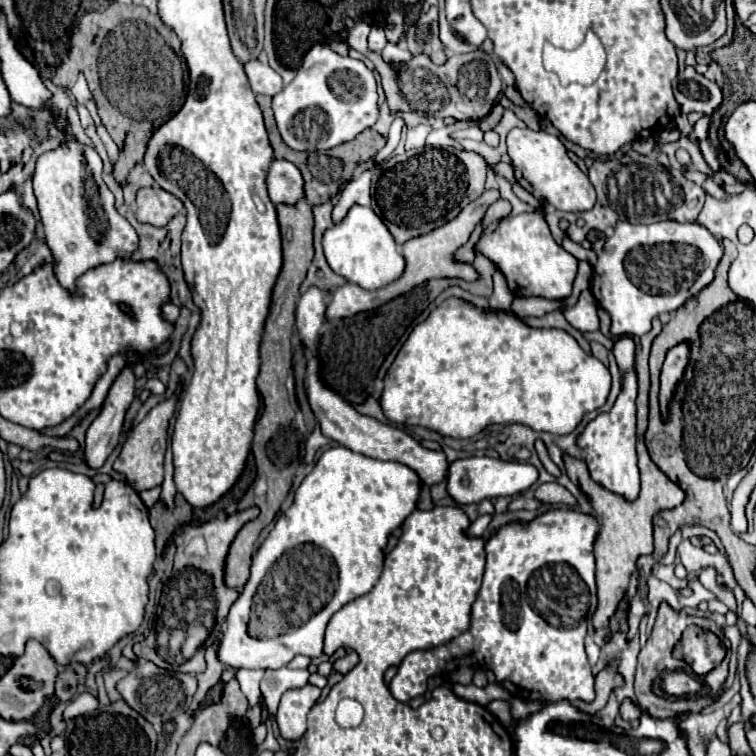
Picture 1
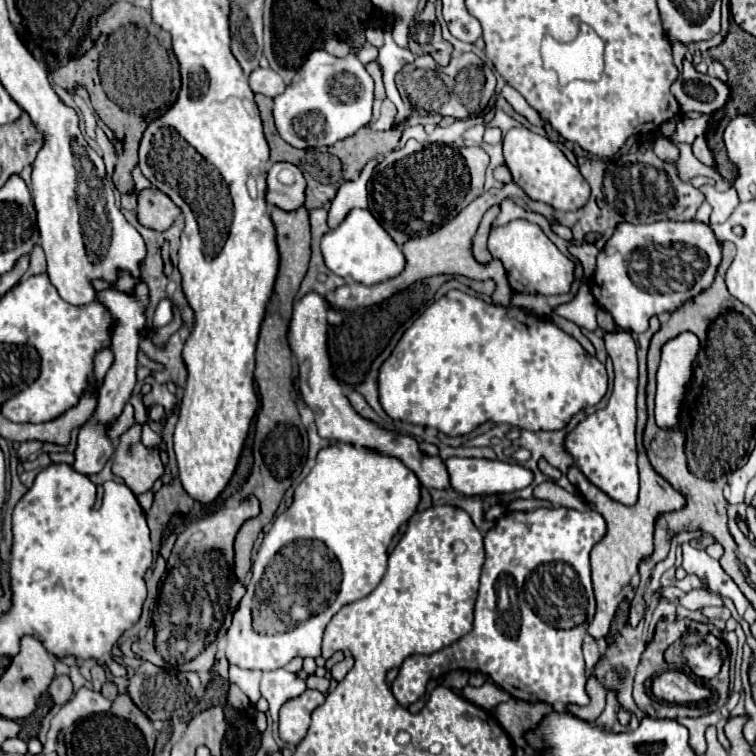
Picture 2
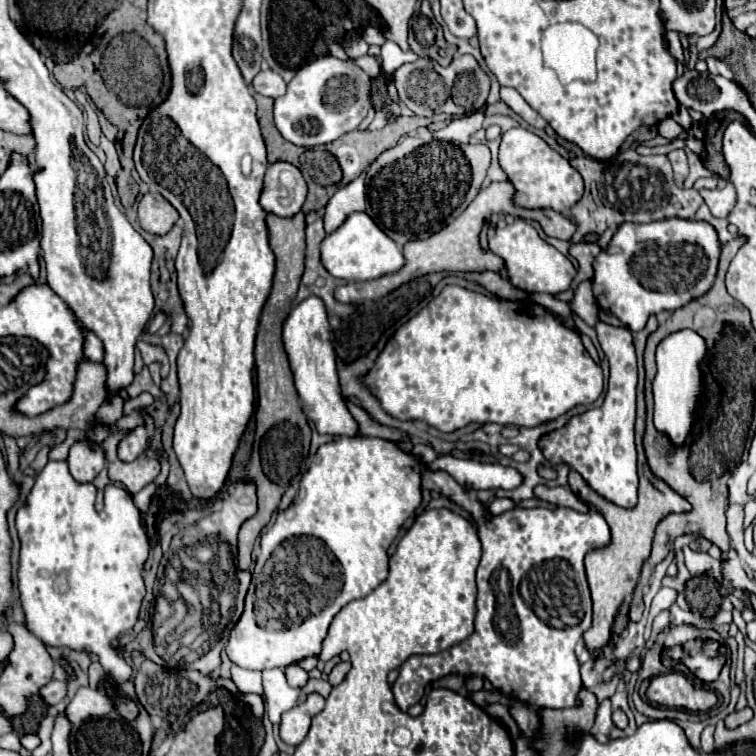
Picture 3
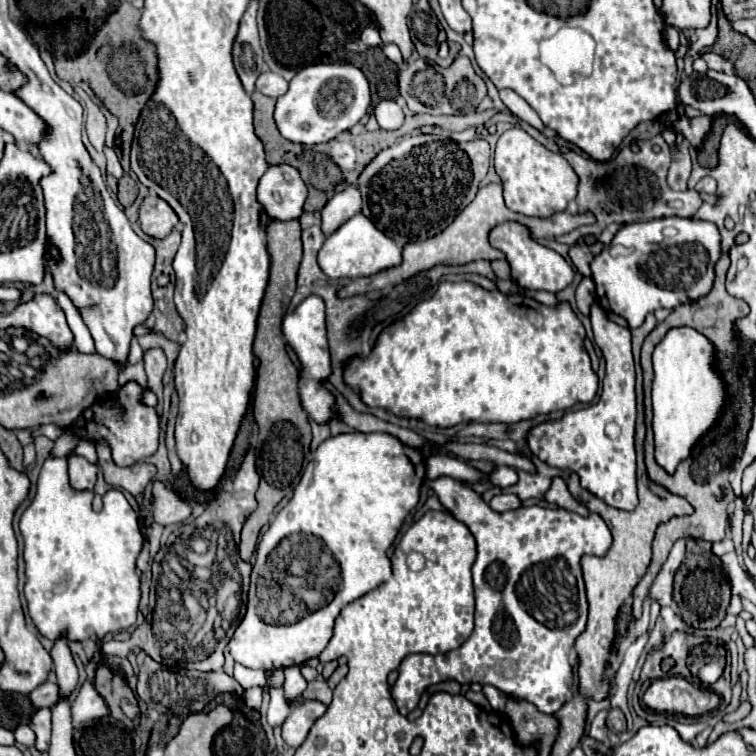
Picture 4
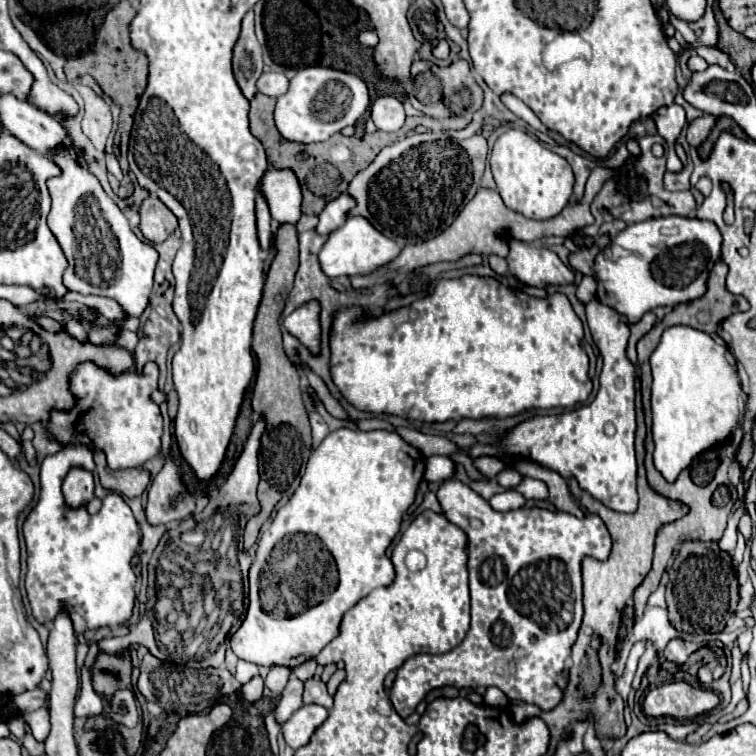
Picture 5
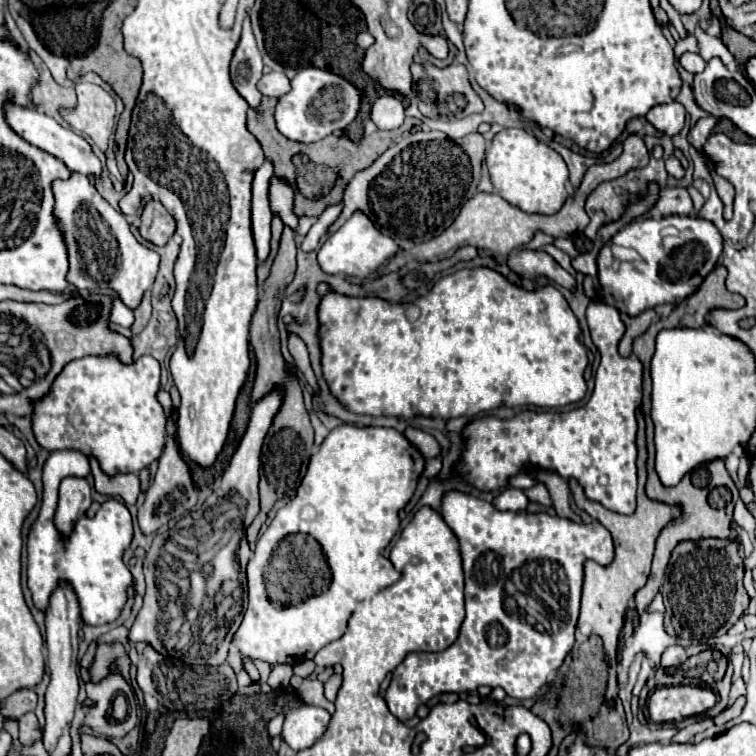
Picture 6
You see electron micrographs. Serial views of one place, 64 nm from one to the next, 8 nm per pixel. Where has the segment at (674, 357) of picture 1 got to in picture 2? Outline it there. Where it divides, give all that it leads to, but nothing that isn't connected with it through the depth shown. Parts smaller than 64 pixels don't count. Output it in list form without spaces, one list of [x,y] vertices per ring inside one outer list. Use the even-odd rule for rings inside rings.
[[[682,332],[680,336],[668,340],[662,348],[658,376],[656,376],[656,424],[660,428],[676,428],[680,424],[680,404],[684,402],[684,394],[692,380],[692,360],[696,360],[696,352],[700,350],[700,340],[692,332]]]

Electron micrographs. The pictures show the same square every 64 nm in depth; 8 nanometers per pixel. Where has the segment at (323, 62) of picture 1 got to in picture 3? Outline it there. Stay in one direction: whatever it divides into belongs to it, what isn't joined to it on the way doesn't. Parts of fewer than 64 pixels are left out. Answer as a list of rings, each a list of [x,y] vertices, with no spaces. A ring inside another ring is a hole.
[[[357,38],[344,45],[350,60],[338,60],[334,56],[322,56],[302,66],[290,80],[284,96],[274,102],[274,122],[284,140],[296,146],[328,144],[342,134],[356,130],[370,110],[370,76],[352,64],[352,59],[368,52],[369,45]]]

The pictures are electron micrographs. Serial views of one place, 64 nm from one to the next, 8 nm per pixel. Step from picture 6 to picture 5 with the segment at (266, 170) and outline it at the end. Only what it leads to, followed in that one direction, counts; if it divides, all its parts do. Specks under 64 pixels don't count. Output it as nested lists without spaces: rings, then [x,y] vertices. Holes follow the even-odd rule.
[[[258,186],[258,192],[256,192],[256,226],[258,226],[258,240],[260,240],[260,248],[262,250],[268,250],[270,246],[270,212],[268,212],[268,204],[260,192],[260,186]]]

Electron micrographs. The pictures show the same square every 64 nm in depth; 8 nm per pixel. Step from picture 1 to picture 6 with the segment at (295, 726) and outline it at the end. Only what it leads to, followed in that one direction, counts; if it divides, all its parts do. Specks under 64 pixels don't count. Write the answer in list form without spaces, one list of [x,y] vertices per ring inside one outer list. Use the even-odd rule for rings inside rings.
[[[302,706],[286,714],[284,726],[282,726],[282,740],[292,750],[304,750],[310,748],[328,728],[330,714],[324,708],[318,706]]]

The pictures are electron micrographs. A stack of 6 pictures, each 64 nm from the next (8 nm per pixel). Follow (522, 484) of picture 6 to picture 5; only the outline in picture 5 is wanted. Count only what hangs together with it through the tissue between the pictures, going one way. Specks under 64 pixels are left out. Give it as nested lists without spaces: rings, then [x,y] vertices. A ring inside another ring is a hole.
[[[506,468],[506,470],[502,470],[500,474],[498,474],[498,484],[500,486],[504,486],[504,488],[516,488],[520,482],[522,482],[522,474],[518,472],[518,470],[514,470],[514,468]]]

